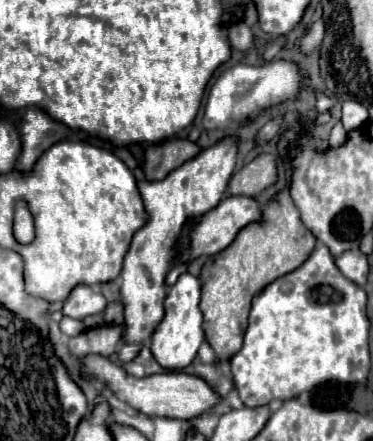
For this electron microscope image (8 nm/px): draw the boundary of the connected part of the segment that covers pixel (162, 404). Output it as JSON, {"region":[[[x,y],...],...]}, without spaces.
{"region":[[[100,355],[86,357],[82,369],[86,373],[94,375],[96,379],[100,379],[102,383],[106,383],[116,397],[128,401],[134,409],[138,409],[140,413],[150,415],[150,417],[172,417],[172,419],[192,421],[192,419],[200,417],[202,413],[208,413],[218,403],[218,393],[208,383],[204,383],[200,377],[194,377],[194,375],[160,373],[160,375],[136,379],[136,377],[128,375],[118,363],[106,359],[106,357],[100,357]]]}

